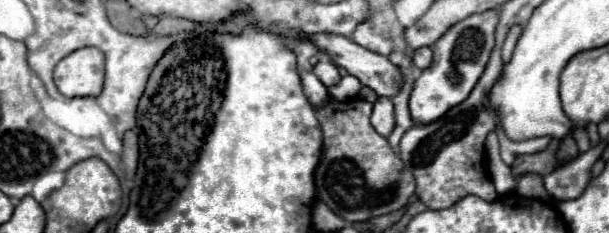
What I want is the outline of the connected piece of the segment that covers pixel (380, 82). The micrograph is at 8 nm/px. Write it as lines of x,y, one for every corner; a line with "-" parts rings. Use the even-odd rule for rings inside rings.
316,35
316,45
322,49
324,55
328,55
336,65
344,67
350,75
358,77
358,81
370,89
374,89
380,97
394,97
400,93
402,85
404,85
404,79
402,79
402,73
400,69
384,55
378,55
378,53
372,53
360,45
356,45
354,41
346,39
346,37
340,37
340,35

